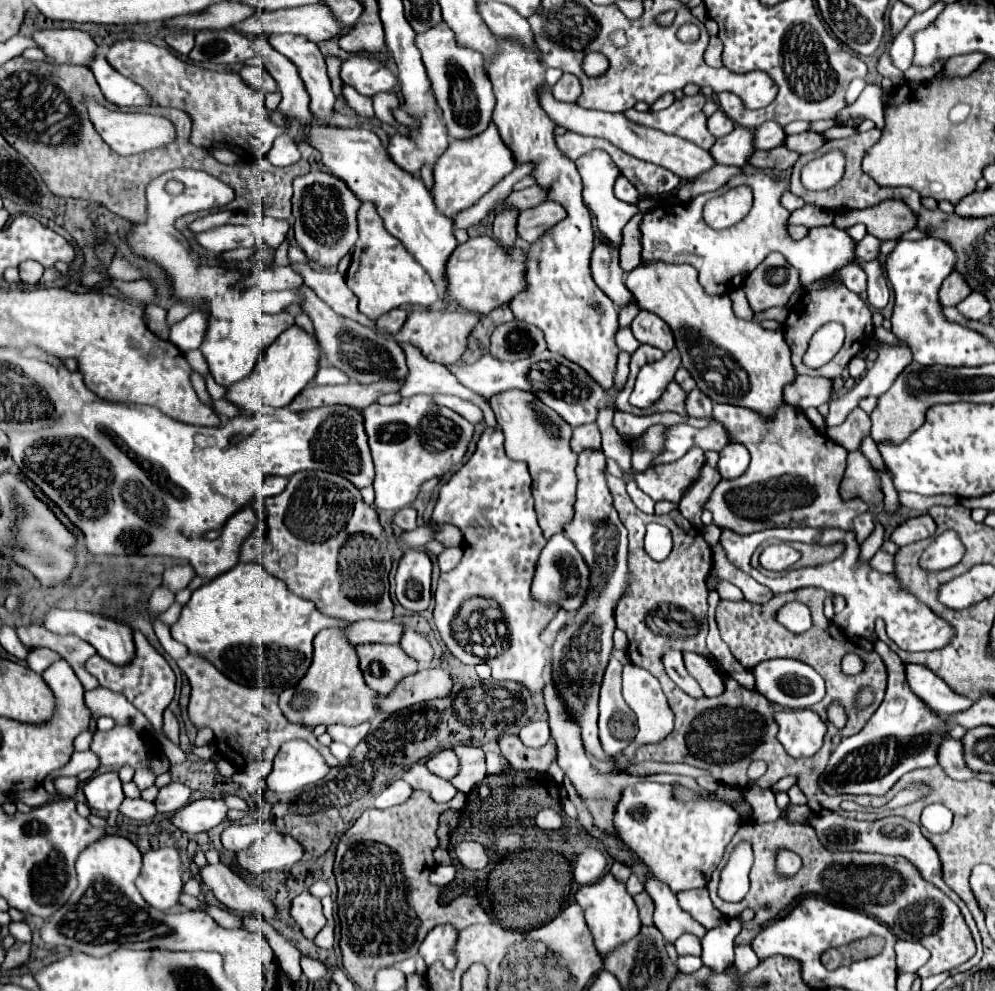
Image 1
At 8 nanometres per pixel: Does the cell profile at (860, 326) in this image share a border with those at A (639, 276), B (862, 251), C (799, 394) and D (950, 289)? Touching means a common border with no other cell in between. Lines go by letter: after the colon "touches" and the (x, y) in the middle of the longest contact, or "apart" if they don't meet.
A: touches (789, 352)
B: apart
C: touches (814, 376)
D: apart

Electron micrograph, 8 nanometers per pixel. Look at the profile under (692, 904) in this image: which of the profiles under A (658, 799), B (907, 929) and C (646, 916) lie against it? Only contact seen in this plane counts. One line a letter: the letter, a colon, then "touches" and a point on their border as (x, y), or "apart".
A: touches (691, 888)
B: touches (709, 896)
C: apart

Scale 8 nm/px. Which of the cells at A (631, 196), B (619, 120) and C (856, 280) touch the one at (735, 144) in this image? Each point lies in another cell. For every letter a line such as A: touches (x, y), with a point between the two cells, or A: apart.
A: apart
B: touches (711, 155)
C: apart

